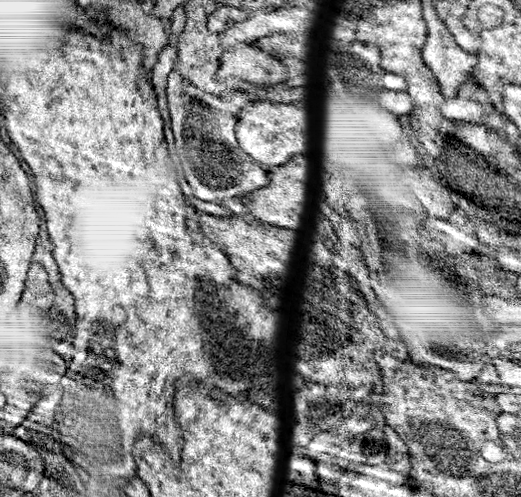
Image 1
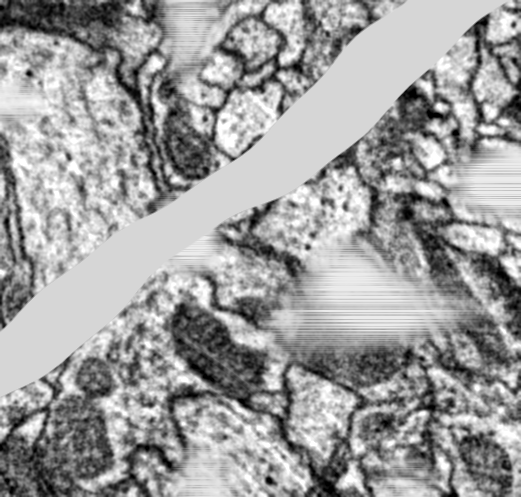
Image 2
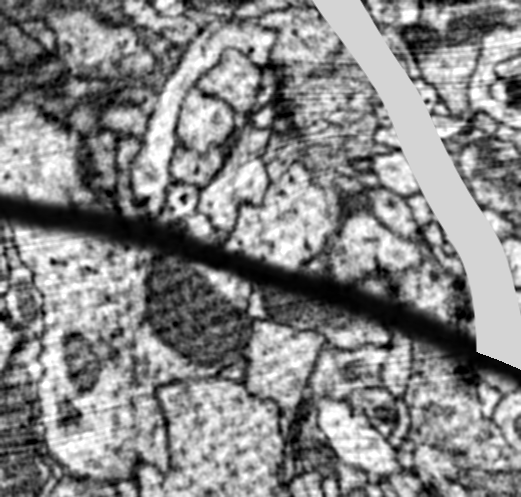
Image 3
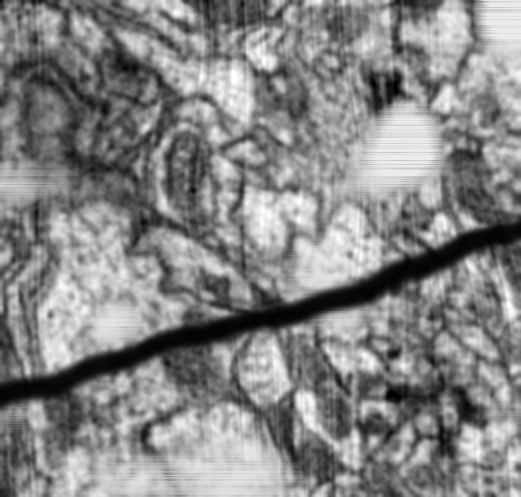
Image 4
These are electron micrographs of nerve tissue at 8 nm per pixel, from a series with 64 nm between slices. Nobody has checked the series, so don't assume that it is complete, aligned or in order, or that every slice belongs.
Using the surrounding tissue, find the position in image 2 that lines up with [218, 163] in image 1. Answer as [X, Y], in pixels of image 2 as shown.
[195, 155]

